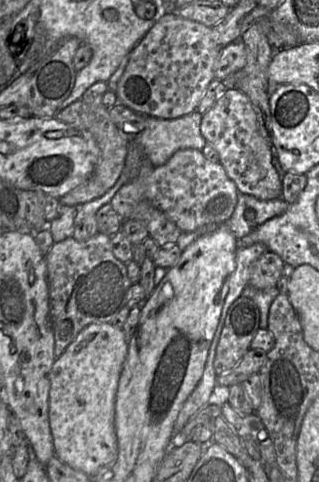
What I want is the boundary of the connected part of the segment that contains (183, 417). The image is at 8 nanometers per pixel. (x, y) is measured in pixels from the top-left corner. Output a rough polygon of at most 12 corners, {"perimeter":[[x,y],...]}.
{"perimeter":[[218,322],[202,378],[186,399],[174,425],[172,445],[190,440],[181,430],[209,404],[217,384],[213,363],[224,322]]}

